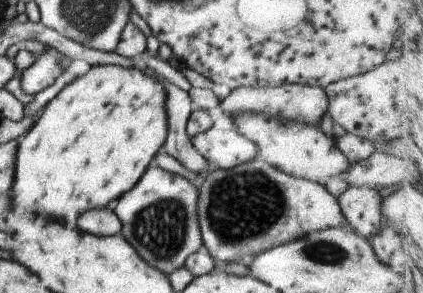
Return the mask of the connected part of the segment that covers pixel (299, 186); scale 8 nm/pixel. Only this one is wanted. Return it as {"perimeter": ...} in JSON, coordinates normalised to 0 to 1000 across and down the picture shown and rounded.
{"perimeter":[[[596,543],[544,577],[506,577],[473,611],[468,642],[468,768],[496,870],[525,898],[589,901],[600,870],[716,816],[719,802],[818,768],[799,683],[761,628],[686,601],[652,570]]]}

